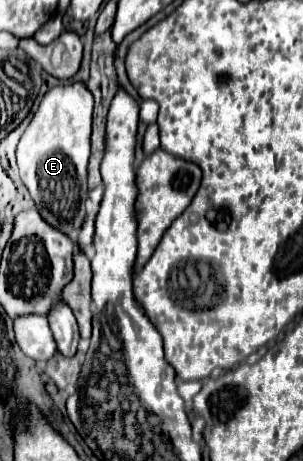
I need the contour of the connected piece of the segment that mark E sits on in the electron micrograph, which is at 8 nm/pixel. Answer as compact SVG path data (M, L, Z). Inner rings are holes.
M84 83L50 89L34 113L30 127L24 131L16 151L20 177L42 219L64 231L64 235L68 235L72 241L78 237L86 219L86 167L90 155L92 107L94 97Z

